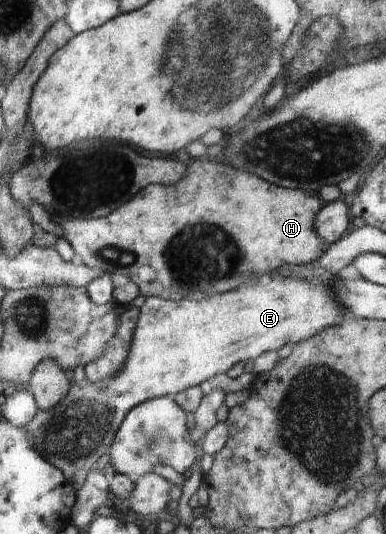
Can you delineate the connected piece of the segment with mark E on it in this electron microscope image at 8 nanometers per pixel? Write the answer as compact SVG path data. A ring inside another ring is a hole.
M296 277L266 278L258 284L248 284L224 294L214 294L212 298L206 298L202 302L196 302L194 298L162 300L162 297L150 295L139 310L140 316L133 334L130 354L120 372L95 383L85 378L81 383L70 384L66 398L58 406L47 415L37 409L34 418L24 427L34 450L66 474L66 478L72 480L75 487L80 488L88 480L88 474L94 470L96 461L108 453L121 422L136 405L156 397L174 398L185 389L200 385L216 374L227 372L237 362L251 363L266 351L278 351L289 342L296 345L320 333L324 328L336 326L347 312L333 292L331 280L311 283L308 279Z

